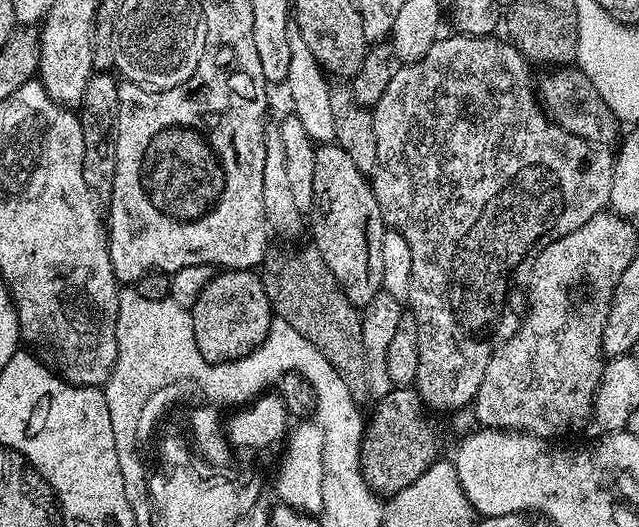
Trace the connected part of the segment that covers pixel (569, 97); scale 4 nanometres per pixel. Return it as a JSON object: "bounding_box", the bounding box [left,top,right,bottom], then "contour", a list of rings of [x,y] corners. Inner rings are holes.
{"bounding_box":[537,65,621,145],"contour":[[[559,65],[548,71],[551,71],[548,75],[537,79],[537,98],[547,112],[547,118],[554,119],[565,130],[596,145],[614,144],[620,138],[621,120],[615,116],[613,109],[609,109],[609,105],[605,105],[593,81],[589,81],[589,77],[585,77],[585,73],[575,65]]]}

